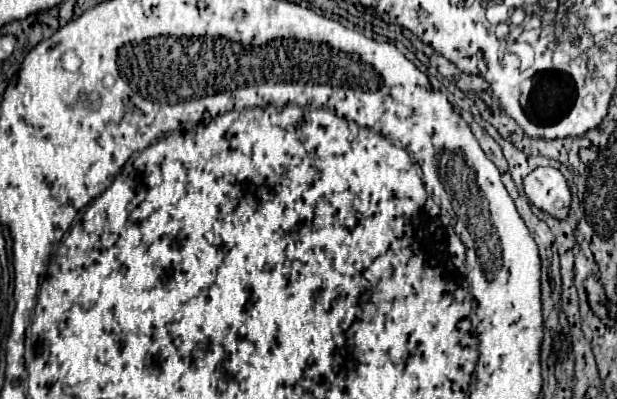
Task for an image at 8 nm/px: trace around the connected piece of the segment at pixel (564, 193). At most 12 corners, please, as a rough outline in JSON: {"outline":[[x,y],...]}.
{"outline":[[554,167],[524,177],[532,205],[564,219],[570,187]]}

